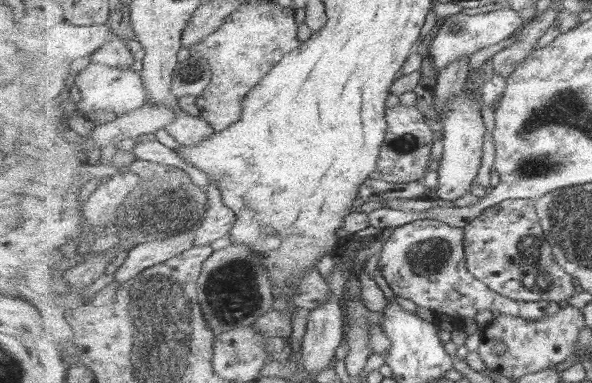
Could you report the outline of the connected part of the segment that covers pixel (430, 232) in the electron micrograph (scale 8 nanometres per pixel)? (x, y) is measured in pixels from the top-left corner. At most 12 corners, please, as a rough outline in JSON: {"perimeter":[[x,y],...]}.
{"perimeter":[[395,229],[378,268],[421,310],[537,321],[563,304],[512,300],[467,268],[463,229]]}

